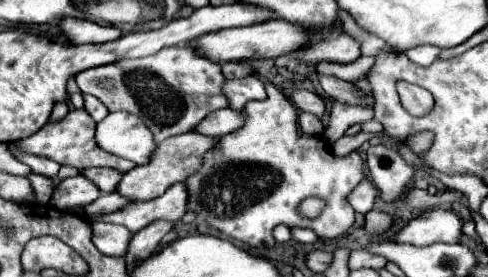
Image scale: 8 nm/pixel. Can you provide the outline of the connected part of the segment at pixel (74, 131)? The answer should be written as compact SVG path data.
M71 108L69 114L59 120L59 122L49 122L45 124L39 132L35 132L35 136L29 136L27 140L21 140L19 146L25 150L25 152L31 152L31 154L41 154L41 156L49 156L51 160L59 162L59 164L75 164L77 168L89 168L89 166L105 166L105 168L113 168L121 174L129 172L131 168L135 168L135 164L131 164L129 160L123 160L123 158L117 158L113 154L107 154L103 152L97 144L95 144L95 122L91 120L91 116L85 112L85 110L75 110Z

